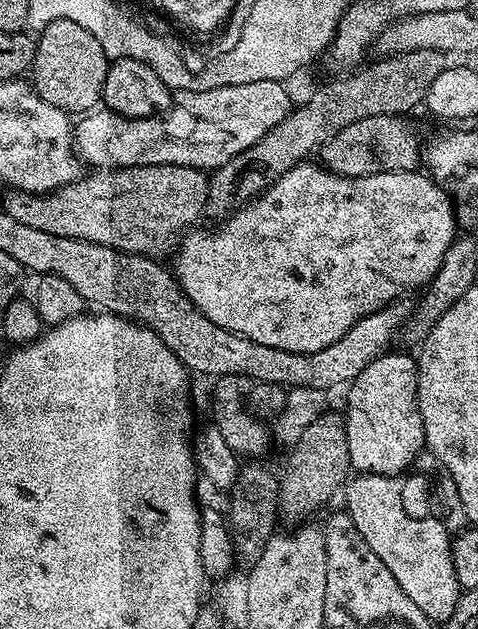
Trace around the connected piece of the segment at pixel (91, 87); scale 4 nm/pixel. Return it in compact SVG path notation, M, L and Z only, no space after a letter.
M60 18L56 22L48 22L48 26L37 33L32 87L44 102L48 102L48 106L56 106L67 114L89 114L102 104L104 78L108 78L111 63L104 54L104 46L96 42L96 34L88 34L84 26L76 26L76 22L68 22L68 18Z

